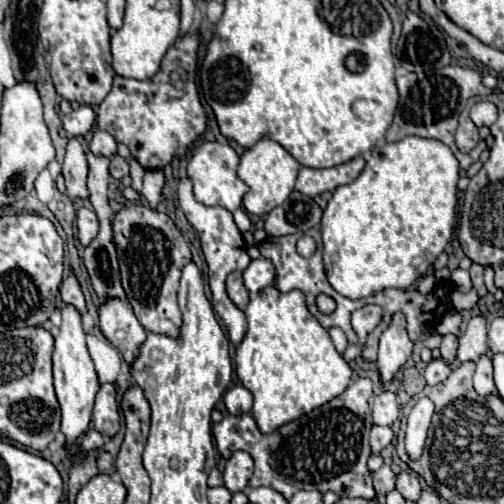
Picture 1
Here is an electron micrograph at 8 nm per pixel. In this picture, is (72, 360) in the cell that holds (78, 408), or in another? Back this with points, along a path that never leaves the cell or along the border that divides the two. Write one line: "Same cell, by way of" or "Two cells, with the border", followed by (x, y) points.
Same cell, by way of (72, 399)

